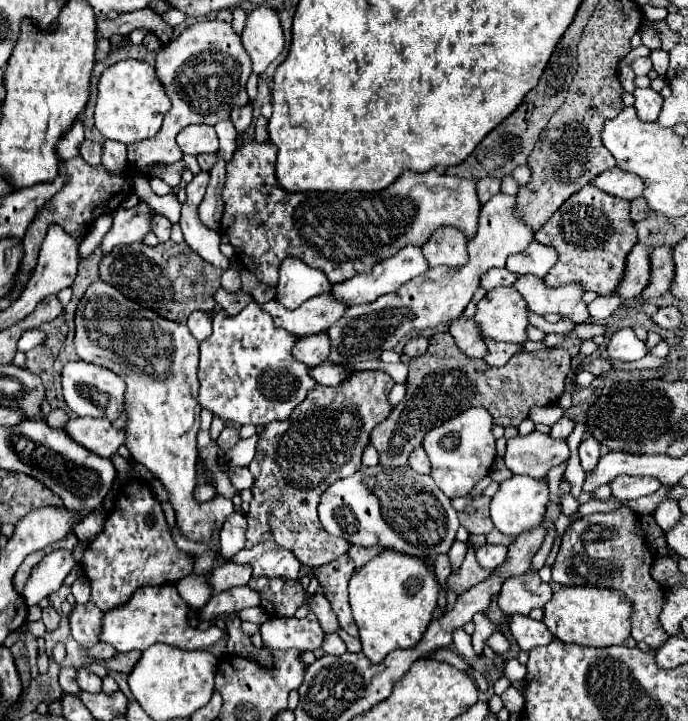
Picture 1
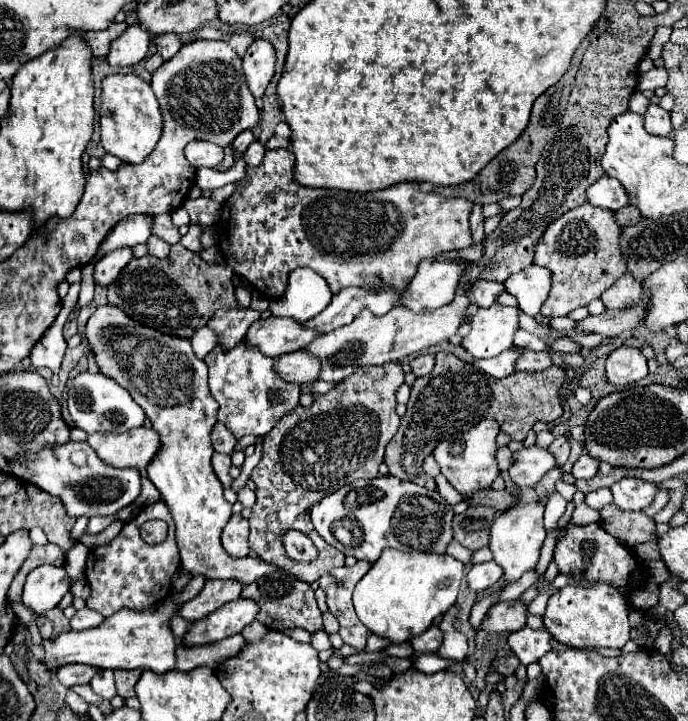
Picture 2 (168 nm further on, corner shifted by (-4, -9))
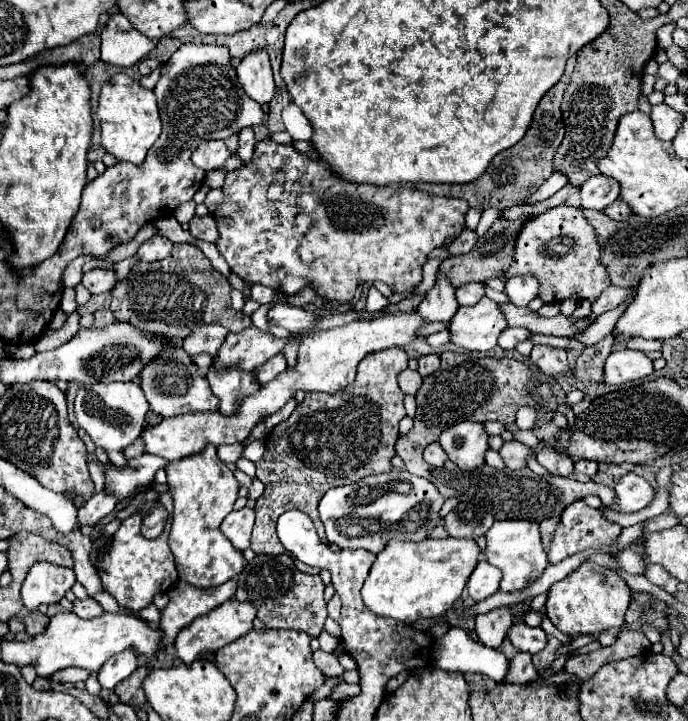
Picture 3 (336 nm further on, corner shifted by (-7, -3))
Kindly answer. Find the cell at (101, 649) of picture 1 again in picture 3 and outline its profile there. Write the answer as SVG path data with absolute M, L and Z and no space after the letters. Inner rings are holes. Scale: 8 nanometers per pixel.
M67 668L63 672L55 672L51 676L53 682L59 682L59 684L75 684L79 680L87 680L89 672L87 670L81 670L81 668Z

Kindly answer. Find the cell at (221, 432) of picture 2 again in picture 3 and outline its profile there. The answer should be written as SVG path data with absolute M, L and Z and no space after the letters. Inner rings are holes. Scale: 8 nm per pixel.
M385 314L381 318L375 318L371 322L351 322L341 328L333 328L327 332L309 332L303 336L303 342L299 346L297 364L295 368L287 368L283 374L279 374L275 380L261 386L259 392L247 396L247 400L241 402L239 412L233 416L223 416L221 412L189 412L177 418L163 418L161 424L153 428L145 428L141 438L145 440L145 448L151 454L163 456L167 460L179 460L185 456L199 454L207 444L221 446L221 444L237 444L247 438L247 434L267 416L281 410L291 398L295 398L297 390L303 392L327 392L335 394L347 384L355 380L357 364L371 352L391 348L391 346L407 346L413 342L415 330L425 326L425 320L413 314Z

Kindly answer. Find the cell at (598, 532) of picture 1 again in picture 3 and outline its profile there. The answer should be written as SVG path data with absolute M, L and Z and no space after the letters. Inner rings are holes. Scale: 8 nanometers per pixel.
M577 500L575 504L571 504L563 514L561 514L561 520L553 532L553 538L551 538L551 550L549 550L549 562L551 564L557 564L561 562L563 558L575 554L575 552L581 552L581 550L587 550L587 548L607 548L611 546L617 536L621 532L621 526L607 520L599 510L593 510L589 508L583 500Z

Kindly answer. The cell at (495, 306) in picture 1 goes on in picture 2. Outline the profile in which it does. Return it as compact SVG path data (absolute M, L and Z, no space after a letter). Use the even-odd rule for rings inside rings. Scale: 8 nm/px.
M496 302L490 308L480 308L472 316L470 326L472 330L464 336L462 346L474 358L492 358L514 346L514 334L520 328L518 308Z

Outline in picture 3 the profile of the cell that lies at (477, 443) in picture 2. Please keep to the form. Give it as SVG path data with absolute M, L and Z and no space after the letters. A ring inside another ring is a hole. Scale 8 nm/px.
M461 422L441 432L439 444L461 470L473 470L483 464L483 456L489 450L487 432L479 422Z

